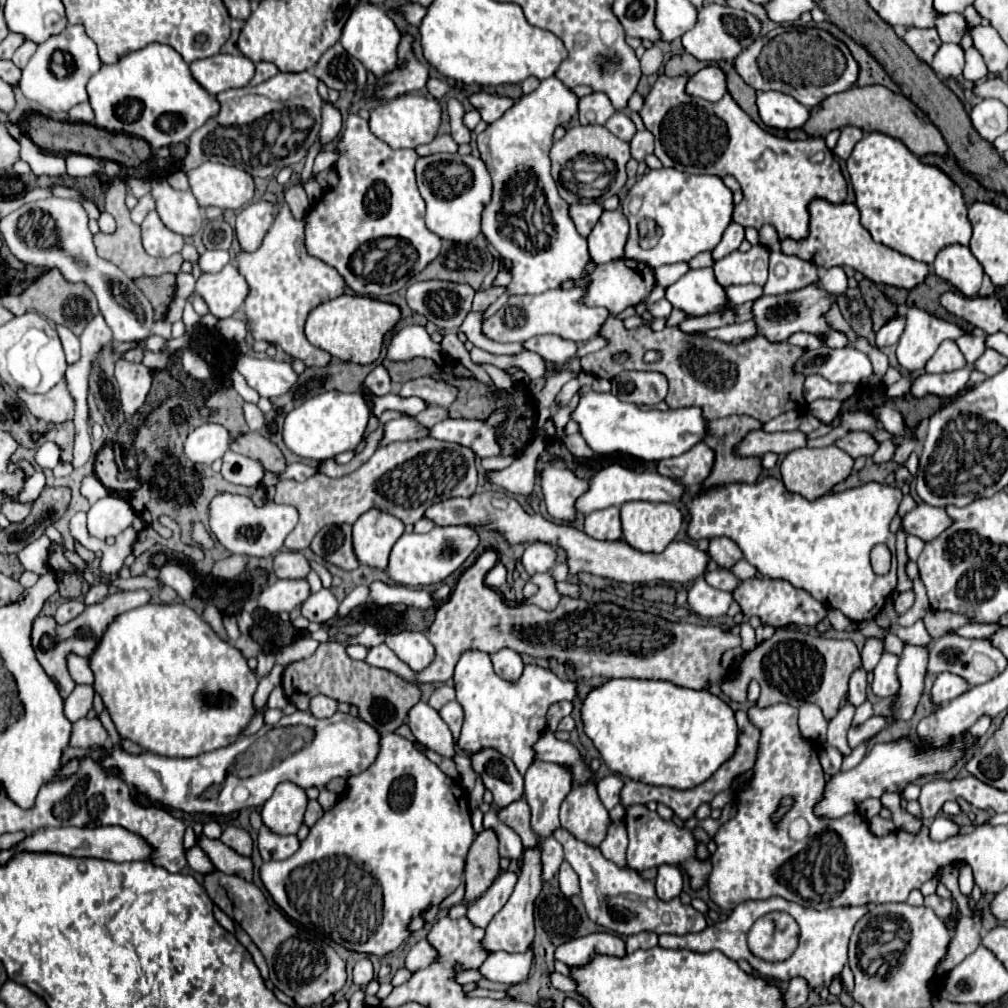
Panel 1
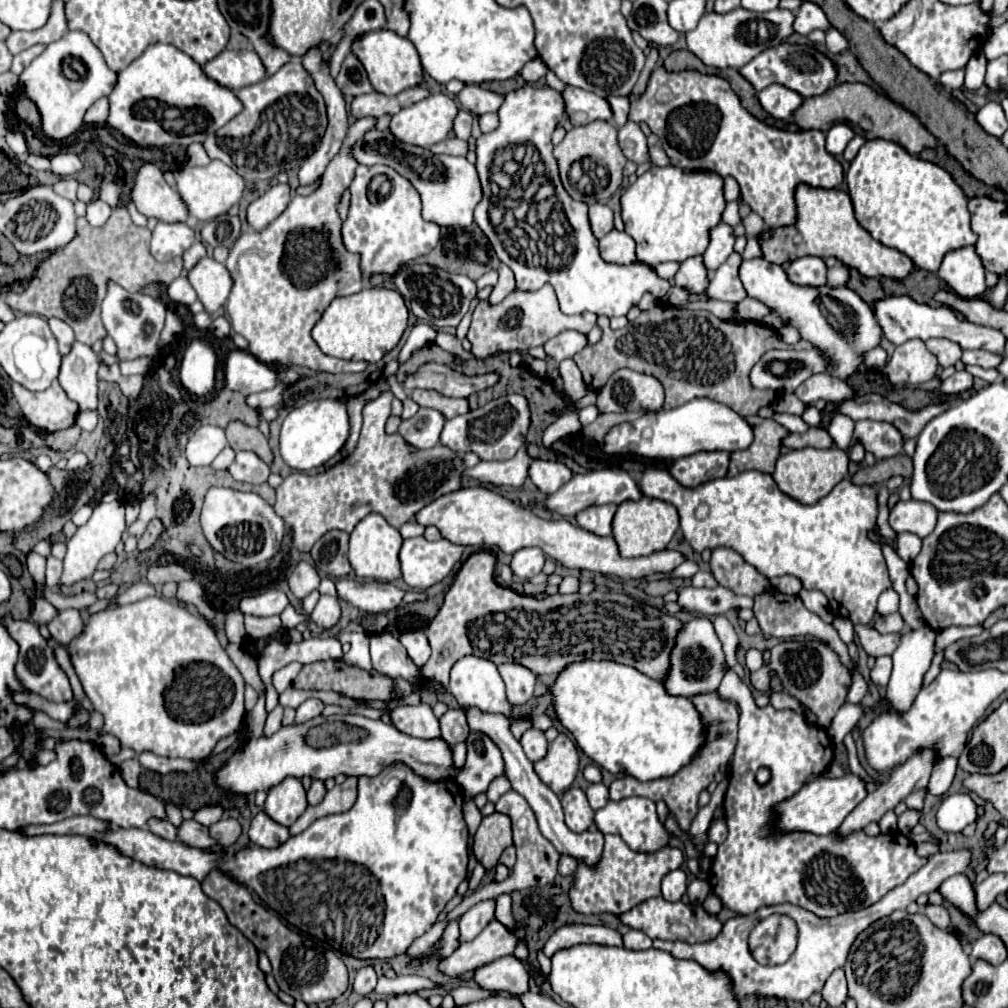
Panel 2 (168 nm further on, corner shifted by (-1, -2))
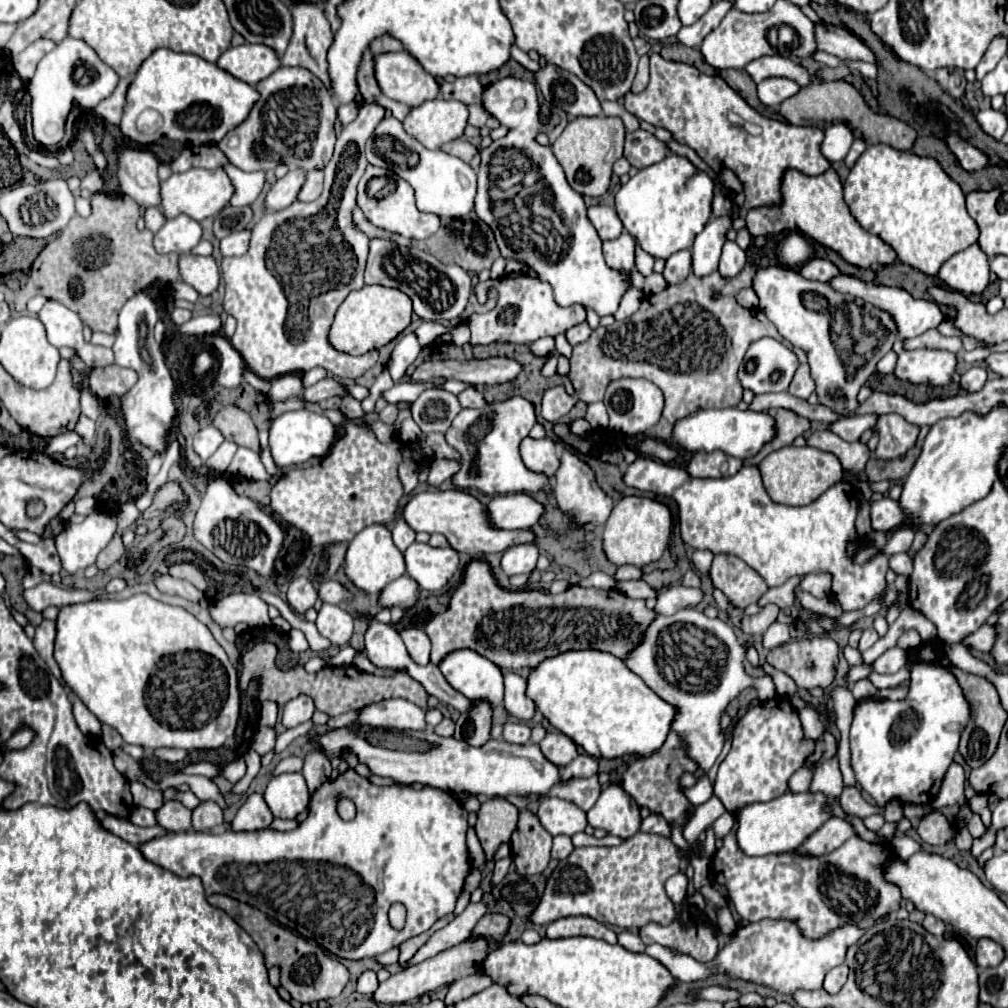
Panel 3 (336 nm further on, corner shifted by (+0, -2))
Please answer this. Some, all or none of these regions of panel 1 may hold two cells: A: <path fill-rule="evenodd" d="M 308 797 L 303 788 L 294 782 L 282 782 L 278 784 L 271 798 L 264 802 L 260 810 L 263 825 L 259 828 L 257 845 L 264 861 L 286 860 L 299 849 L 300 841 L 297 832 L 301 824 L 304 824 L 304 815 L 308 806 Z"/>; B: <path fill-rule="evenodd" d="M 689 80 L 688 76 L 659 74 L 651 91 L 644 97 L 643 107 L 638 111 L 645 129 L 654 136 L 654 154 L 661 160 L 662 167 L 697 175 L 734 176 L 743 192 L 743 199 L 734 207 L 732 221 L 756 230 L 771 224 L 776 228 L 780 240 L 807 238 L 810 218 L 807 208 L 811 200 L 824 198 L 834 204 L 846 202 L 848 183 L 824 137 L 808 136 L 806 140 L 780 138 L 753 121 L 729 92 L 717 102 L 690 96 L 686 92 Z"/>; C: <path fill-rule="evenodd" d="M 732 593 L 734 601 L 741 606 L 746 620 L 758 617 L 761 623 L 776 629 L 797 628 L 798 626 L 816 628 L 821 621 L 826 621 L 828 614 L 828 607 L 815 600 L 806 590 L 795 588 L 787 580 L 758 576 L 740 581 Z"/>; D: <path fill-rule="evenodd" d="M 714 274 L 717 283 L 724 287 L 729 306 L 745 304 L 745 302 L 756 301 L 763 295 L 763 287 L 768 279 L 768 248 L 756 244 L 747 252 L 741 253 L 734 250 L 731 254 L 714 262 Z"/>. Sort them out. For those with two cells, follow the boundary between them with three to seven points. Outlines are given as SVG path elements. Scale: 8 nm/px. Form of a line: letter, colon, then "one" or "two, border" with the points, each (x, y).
A: two, border (263, 825), (277, 833), (292, 833), (295, 835)
B: one
C: one
D: two, border (724, 287), (731, 284), (744, 283), (755, 283), (762, 287)

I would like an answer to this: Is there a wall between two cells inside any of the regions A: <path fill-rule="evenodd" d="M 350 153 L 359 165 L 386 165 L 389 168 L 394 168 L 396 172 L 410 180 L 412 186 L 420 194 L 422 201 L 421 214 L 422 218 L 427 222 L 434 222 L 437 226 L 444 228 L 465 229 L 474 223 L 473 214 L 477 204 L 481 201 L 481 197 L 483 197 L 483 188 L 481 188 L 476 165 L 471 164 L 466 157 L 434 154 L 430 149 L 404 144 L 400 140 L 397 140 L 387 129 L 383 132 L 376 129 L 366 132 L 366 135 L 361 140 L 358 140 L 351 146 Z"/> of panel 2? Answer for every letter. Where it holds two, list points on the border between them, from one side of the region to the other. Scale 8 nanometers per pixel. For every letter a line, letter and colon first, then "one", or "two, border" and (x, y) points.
A: one

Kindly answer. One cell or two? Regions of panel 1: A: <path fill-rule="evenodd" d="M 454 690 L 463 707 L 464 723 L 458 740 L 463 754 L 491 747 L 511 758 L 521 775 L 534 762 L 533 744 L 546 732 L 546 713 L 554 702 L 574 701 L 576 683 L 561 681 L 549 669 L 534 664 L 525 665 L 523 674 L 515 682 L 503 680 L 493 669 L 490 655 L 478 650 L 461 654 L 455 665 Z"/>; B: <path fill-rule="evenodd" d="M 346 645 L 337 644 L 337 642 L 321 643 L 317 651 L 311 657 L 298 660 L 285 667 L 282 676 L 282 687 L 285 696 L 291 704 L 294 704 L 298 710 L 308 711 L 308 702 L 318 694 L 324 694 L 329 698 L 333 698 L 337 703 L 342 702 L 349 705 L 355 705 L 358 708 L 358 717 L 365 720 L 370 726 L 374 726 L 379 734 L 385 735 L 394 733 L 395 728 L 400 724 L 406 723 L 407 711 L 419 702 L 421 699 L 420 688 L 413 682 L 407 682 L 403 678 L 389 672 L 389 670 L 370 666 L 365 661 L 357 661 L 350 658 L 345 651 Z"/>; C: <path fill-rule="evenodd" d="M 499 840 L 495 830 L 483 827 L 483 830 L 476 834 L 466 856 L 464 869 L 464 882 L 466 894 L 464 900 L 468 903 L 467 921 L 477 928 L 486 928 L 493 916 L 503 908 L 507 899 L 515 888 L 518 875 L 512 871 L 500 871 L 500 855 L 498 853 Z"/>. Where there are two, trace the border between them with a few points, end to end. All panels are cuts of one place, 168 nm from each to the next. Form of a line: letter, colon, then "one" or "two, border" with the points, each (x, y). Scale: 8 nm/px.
A: one
B: one
C: two, border (501, 872), (478, 898), (468, 903)

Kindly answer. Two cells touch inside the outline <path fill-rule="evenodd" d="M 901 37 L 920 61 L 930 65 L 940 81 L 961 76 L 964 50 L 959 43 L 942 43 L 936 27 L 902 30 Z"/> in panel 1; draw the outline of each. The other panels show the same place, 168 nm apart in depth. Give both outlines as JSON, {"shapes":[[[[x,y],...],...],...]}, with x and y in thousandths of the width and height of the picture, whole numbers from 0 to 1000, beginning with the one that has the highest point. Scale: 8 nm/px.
{"shapes":[[[[900,27],[895,30],[894,37],[906,53],[918,63],[925,63],[928,54],[935,45],[934,38],[929,27],[907,28]]],[[[935,43],[923,66],[933,80],[953,75],[956,69],[956,50],[951,43]]]]}

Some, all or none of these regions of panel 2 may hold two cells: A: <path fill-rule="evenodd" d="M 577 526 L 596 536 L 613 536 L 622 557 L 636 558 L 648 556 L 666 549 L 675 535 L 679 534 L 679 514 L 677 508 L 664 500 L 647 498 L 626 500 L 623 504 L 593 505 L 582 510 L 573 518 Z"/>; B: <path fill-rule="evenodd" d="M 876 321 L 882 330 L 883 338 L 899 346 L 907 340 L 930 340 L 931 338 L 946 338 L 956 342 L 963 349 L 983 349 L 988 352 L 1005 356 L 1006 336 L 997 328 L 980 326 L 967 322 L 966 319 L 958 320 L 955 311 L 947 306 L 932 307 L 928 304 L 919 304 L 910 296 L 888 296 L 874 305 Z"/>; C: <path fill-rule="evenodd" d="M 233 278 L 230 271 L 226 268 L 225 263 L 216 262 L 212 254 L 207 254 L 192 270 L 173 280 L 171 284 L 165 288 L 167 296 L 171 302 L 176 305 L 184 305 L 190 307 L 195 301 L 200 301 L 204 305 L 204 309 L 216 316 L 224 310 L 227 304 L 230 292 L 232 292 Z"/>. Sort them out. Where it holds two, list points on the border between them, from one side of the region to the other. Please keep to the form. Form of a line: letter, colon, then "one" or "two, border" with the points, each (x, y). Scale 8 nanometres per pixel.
A: two, border (618, 505), (611, 521), (611, 535)
B: one
C: two, border (185, 272), (192, 286), (197, 300)

